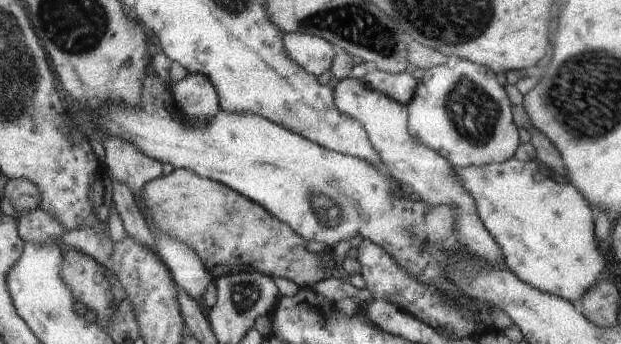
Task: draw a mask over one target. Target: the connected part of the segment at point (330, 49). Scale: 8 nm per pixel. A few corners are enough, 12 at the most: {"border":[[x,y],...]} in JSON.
{"border":[[284,33],[287,57],[315,77],[337,54],[311,34]]}

